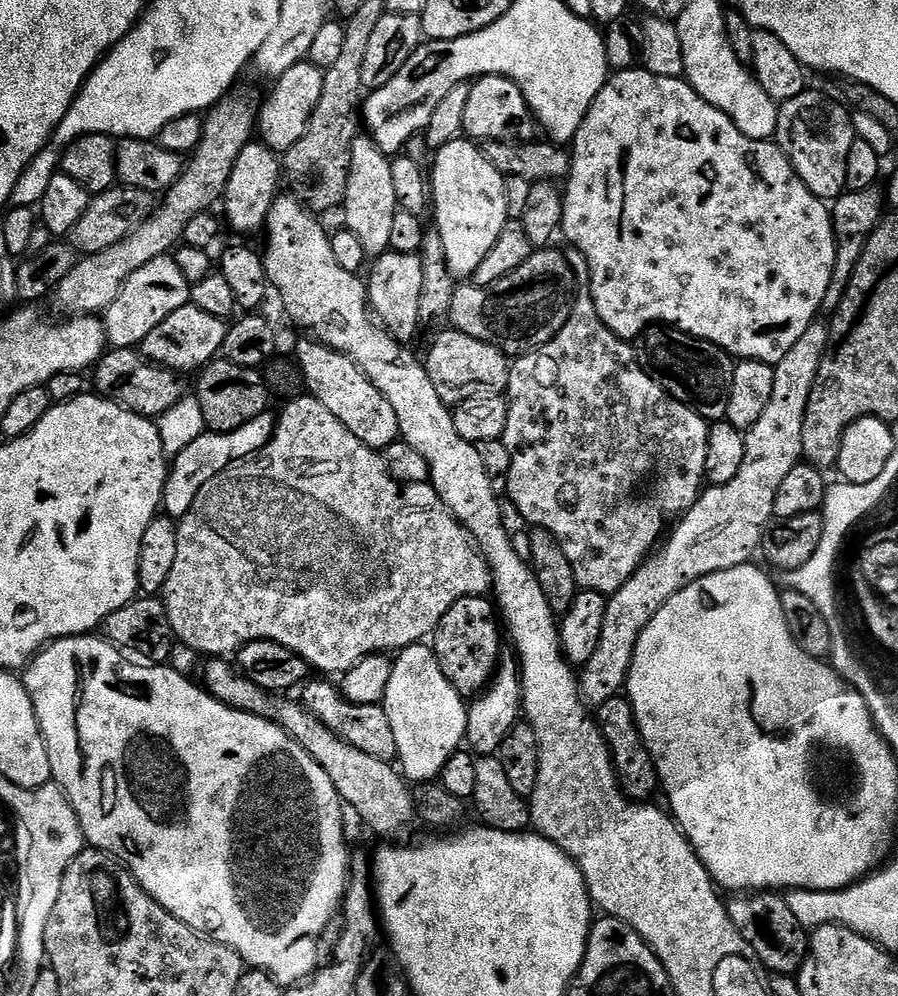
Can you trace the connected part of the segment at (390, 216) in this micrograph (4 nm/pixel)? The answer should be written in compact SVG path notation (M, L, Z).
M367 134L357 135L352 143L350 178L346 186L346 198L342 205L347 231L358 234L365 257L375 258L390 249L390 234L394 231L394 214L398 210L394 181L390 175L392 160Z

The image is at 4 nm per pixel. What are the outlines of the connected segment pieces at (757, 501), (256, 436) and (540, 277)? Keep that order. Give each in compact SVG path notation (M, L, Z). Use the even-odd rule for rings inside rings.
M827 323L811 324L806 334L794 342L790 354L774 366L774 390L770 394L770 403L766 410L762 410L762 418L747 429L744 438L746 458L742 458L742 470L738 470L730 482L705 487L694 506L679 517L677 528L671 529L672 537L670 532L663 541L660 556L653 555L645 560L617 592L608 596L598 650L594 650L594 658L590 658L590 662L582 665L578 676L580 695L585 704L598 710L602 702L621 695L628 682L628 671L640 635L654 614L658 614L674 594L704 576L749 563L752 555L757 555L764 530L774 520L772 511L774 498L778 498L778 486L782 486L786 474L801 463L804 454L802 422L806 418L806 406L810 402L818 366L828 349L829 331Z
M271 411L263 412L258 418L246 422L246 426L238 426L238 430L205 431L203 436L194 438L194 442L190 442L190 446L186 446L186 450L182 450L182 454L178 454L171 461L168 480L164 483L163 511L173 518L185 516L190 506L194 506L198 490L202 490L202 486L206 486L210 478L222 474L222 470L226 470L226 466L230 466L234 461L253 456L255 452L262 450L262 446L266 446L266 442L270 442L276 432L277 417L272 415Z
M549 246L533 251L530 258L526 258L526 262L522 262L522 266L518 266L518 270L514 270L510 274L506 274L506 278L502 278L498 282L494 282L490 286L474 286L470 282L457 283L454 290L454 298L450 298L450 310L447 319L452 320L451 327L455 331L462 334L470 334L472 338L478 338L480 342L486 342L490 346L494 346L499 352L507 354L509 357L515 358L525 352L533 352L535 348L541 348L546 342L550 342L558 334L558 330L562 330L562 326L566 326L568 316L572 313L572 302L574 299L574 285L577 283L576 272L572 269L572 264L556 249L556 246Z

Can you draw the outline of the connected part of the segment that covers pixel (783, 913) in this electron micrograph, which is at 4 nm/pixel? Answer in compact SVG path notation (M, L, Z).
M756 890L751 894L733 895L731 899L727 901L730 922L734 922L738 934L750 942L761 965L777 976L796 976L808 957L810 932L794 918L787 899L776 890Z

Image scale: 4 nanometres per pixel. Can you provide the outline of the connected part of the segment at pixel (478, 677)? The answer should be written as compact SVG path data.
M487 595L463 596L446 610L434 633L434 651L442 666L442 674L446 674L460 696L476 698L488 688L502 659L500 636L502 640L498 609Z

